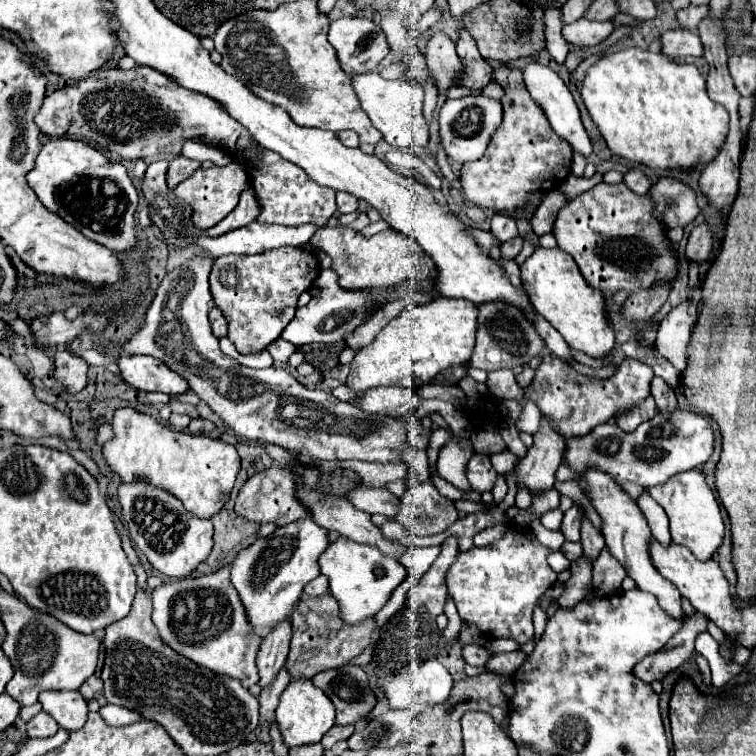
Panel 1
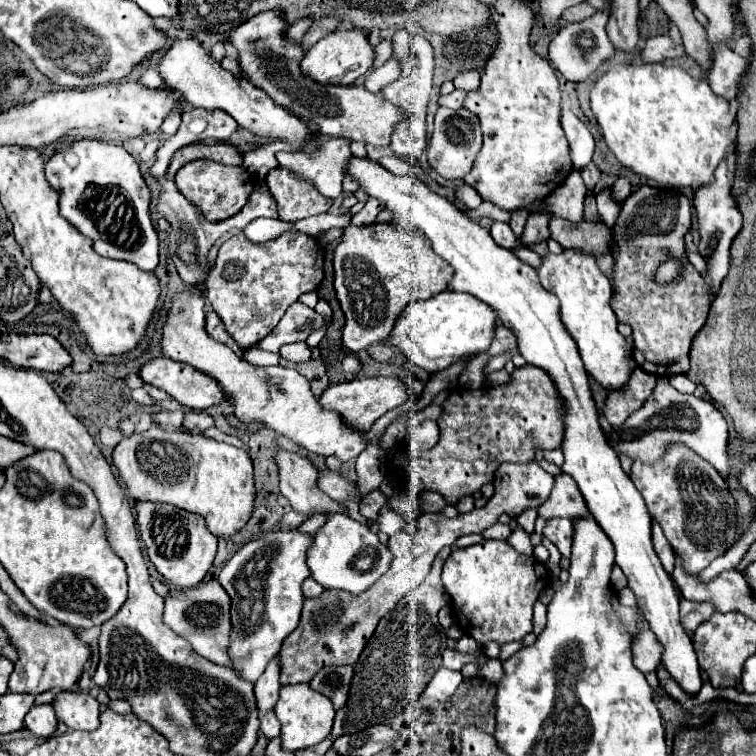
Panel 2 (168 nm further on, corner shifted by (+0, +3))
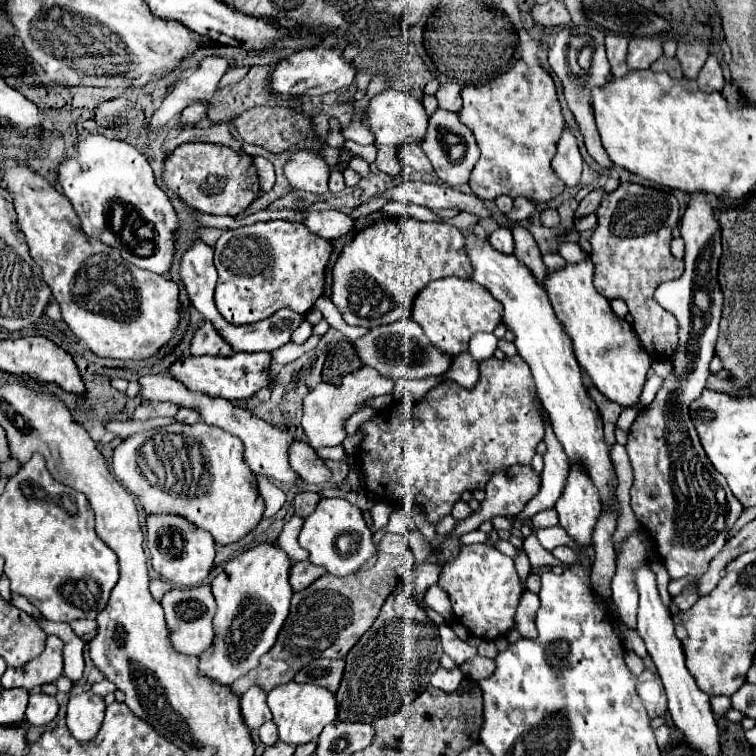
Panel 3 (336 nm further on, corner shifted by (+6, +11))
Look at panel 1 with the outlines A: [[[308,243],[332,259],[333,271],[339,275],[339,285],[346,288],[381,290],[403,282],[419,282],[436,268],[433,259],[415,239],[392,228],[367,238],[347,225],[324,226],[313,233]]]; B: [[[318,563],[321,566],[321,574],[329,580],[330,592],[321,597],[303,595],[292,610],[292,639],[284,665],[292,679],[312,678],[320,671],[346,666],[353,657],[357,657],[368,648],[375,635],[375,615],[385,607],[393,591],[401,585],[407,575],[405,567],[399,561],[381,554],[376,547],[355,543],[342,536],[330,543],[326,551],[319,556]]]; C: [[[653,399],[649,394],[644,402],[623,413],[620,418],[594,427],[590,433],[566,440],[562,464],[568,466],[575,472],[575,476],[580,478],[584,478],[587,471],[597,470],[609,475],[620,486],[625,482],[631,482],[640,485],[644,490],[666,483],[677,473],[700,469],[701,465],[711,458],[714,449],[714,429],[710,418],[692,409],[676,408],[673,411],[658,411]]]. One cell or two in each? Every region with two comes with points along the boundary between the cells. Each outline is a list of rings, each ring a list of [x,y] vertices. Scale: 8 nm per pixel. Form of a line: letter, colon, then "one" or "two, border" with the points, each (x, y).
A: one
B: two, border (330, 592), (338, 606), (338, 616), (346, 624), (353, 625), (365, 618), (373, 618)
C: two, border (658, 412), (646, 421), (641, 422), (631, 431), (623, 430), (616, 424), (616, 420)

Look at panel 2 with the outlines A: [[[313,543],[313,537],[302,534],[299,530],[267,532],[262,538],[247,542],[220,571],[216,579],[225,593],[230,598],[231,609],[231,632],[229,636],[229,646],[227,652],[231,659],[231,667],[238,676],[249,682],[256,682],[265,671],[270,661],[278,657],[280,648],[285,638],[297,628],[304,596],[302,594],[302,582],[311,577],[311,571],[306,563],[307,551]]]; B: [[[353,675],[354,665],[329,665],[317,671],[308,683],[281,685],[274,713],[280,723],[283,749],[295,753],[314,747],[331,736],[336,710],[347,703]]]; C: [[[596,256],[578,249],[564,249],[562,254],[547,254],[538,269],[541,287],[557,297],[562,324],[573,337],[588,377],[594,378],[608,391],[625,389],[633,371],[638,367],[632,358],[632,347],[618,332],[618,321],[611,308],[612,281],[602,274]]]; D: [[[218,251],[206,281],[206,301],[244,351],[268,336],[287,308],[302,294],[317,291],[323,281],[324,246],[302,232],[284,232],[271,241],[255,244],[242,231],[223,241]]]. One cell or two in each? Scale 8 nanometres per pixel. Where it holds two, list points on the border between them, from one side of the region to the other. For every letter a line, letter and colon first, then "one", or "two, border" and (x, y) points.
A: one
B: two, border (308, 683), (313, 689), (326, 697), (335, 711)
C: one
D: one

